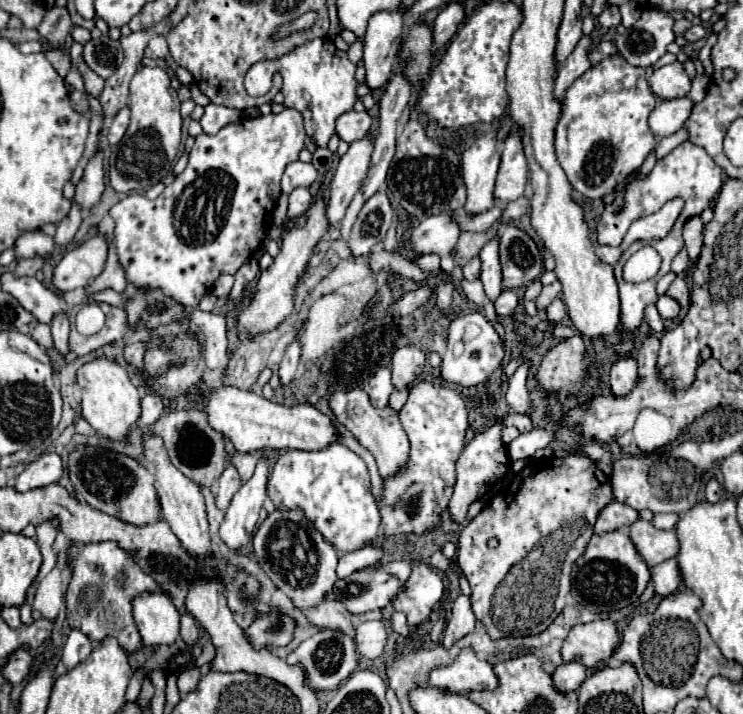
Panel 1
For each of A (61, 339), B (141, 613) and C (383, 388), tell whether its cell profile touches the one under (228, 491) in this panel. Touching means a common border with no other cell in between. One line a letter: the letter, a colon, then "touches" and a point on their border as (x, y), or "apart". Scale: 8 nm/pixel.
A: apart
B: apart
C: apart

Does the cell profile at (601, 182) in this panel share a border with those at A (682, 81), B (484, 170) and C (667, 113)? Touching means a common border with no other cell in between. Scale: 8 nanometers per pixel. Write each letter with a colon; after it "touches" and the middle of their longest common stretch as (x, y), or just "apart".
A: touches (649, 87)
B: apart
C: touches (648, 122)

